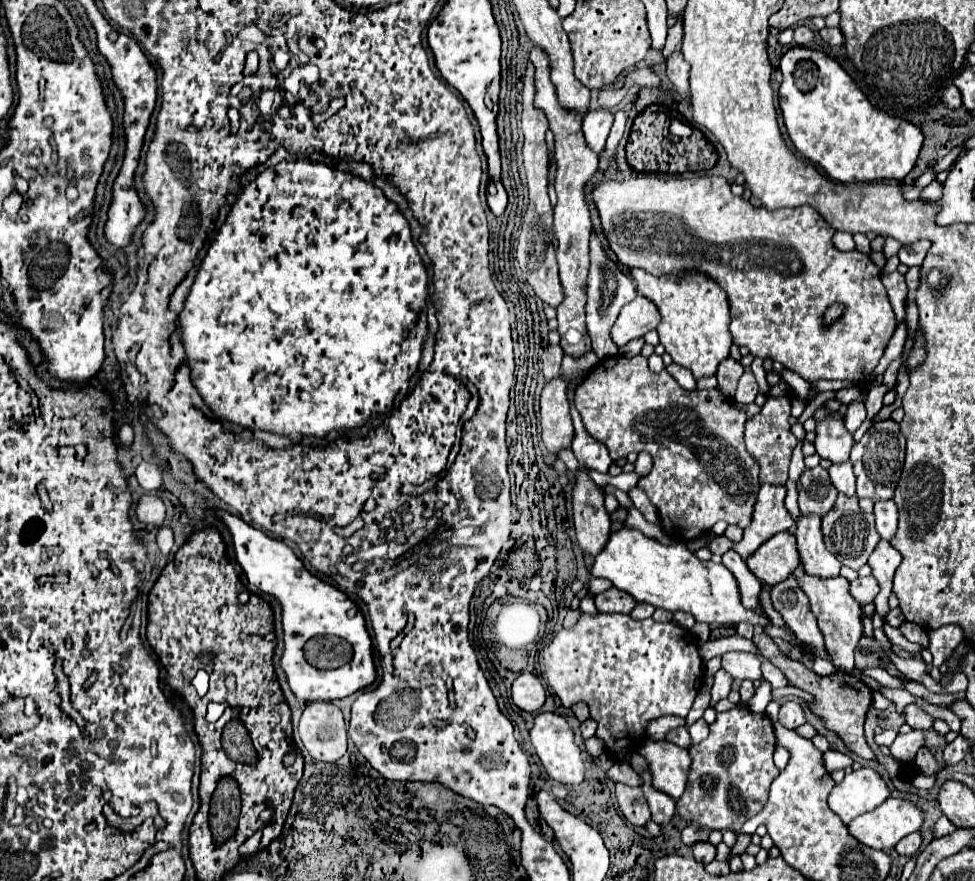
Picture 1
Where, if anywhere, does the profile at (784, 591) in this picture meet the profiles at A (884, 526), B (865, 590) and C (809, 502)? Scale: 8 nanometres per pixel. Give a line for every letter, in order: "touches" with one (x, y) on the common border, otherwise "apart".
A: apart
B: apart
C: apart

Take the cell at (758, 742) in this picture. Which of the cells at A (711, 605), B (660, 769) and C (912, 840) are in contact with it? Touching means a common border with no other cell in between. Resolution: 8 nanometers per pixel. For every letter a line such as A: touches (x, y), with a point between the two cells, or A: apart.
A: apart
B: touches (687, 773)
C: apart

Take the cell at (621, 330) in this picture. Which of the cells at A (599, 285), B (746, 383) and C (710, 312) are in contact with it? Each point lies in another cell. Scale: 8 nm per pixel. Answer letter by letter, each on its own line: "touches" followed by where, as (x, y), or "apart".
A: touches (617, 318)
B: apart
C: touches (655, 306)

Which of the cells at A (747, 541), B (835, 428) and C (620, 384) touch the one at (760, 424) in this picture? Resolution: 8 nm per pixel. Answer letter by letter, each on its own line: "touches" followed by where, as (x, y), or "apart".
A: touches (772, 484)
B: apart
C: touches (750, 454)

